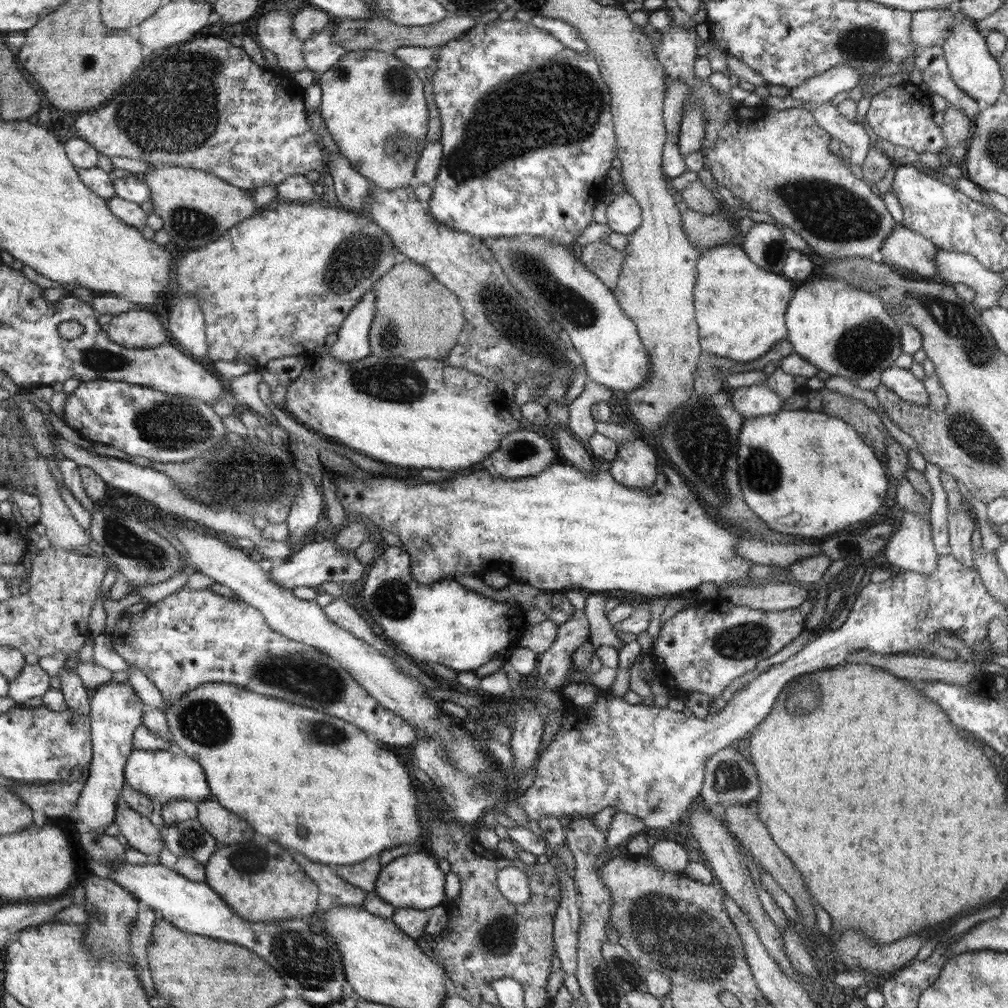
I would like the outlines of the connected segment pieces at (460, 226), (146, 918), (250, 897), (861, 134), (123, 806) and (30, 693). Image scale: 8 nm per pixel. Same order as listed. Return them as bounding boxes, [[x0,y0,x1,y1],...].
[[429,17,617,248],[130,903,158,996],[205,840,319,922],[813,101,870,168],[115,791,164,862],[11,663,52,702]]

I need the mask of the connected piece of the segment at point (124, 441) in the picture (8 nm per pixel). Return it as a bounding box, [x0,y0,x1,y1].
[62,380,226,464]

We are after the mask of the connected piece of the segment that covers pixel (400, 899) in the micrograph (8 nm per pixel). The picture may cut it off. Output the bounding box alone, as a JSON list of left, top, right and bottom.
[374,848,444,909]

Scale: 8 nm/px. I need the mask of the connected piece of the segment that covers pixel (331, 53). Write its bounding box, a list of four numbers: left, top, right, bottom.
[304,19,345,75]

